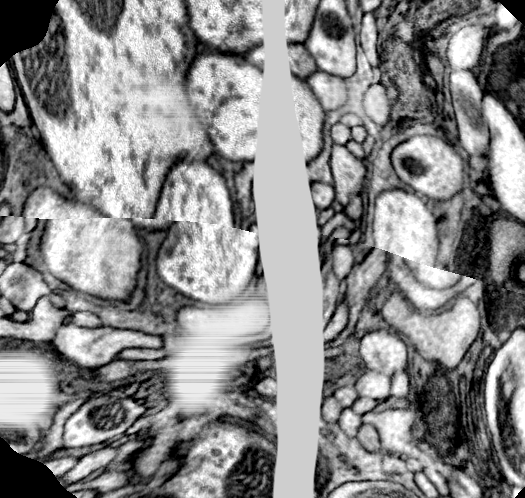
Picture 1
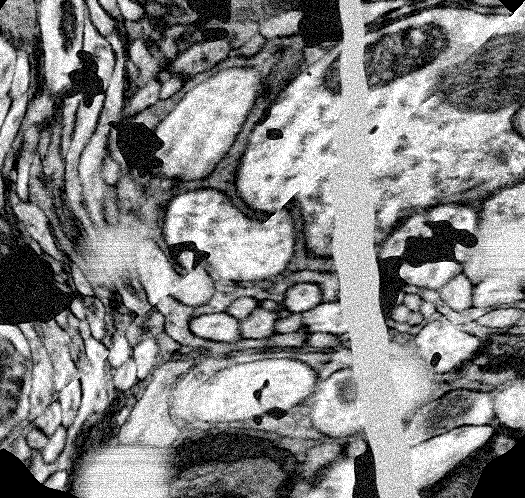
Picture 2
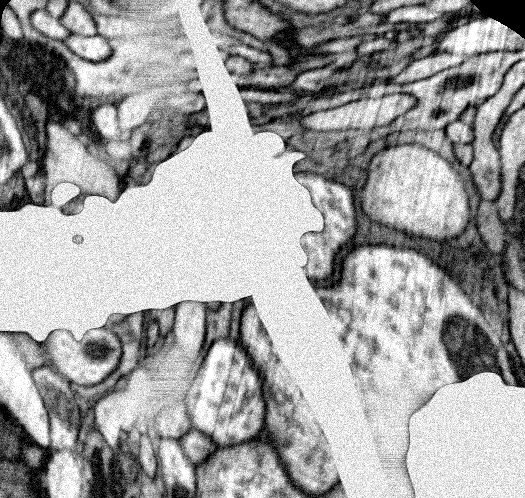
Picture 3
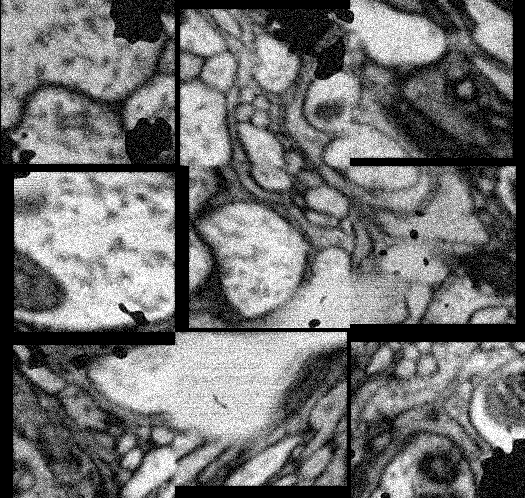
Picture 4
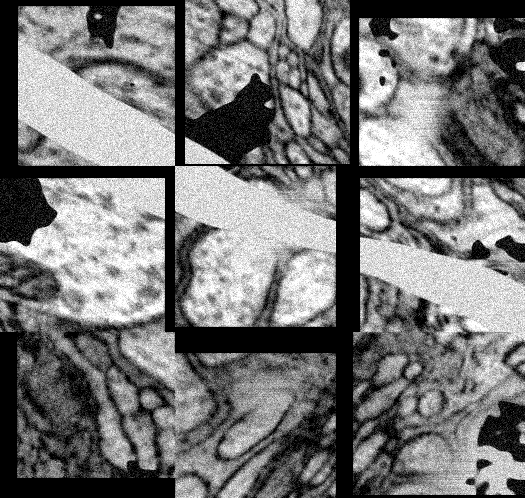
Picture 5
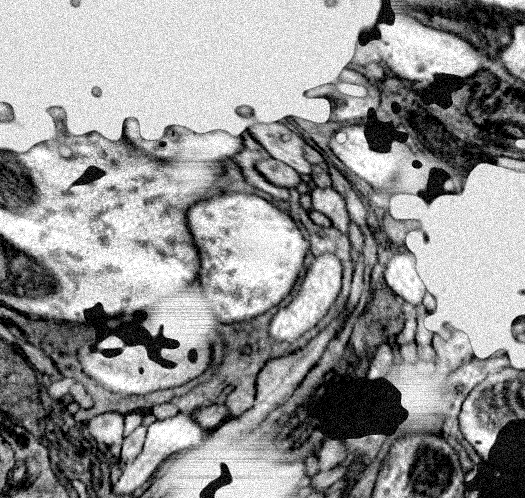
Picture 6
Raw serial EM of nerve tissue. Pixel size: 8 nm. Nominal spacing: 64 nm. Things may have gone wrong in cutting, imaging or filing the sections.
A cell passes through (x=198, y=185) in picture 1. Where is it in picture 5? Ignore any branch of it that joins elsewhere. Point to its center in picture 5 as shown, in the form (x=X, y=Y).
(x=232, y=274)

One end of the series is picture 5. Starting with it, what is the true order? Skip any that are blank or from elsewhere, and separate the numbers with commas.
5, 3, 2, 4, 6, 1

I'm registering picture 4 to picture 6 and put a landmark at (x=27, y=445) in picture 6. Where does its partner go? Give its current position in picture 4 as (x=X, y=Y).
(x=21, y=449)

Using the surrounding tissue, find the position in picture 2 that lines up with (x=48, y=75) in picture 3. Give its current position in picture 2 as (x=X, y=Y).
(x=89, y=448)

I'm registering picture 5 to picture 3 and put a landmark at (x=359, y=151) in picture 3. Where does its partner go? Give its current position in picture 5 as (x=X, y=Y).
(x=225, y=400)

